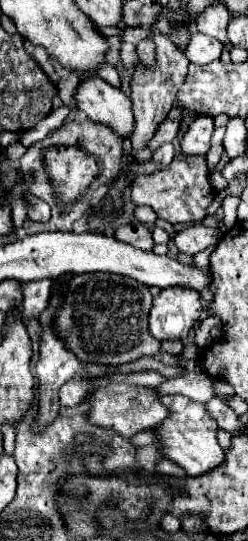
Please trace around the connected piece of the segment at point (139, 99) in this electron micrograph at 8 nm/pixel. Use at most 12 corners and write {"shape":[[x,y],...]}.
{"shape":[[158,41],[156,71],[136,71],[134,149],[144,149],[172,109],[190,61]]}

